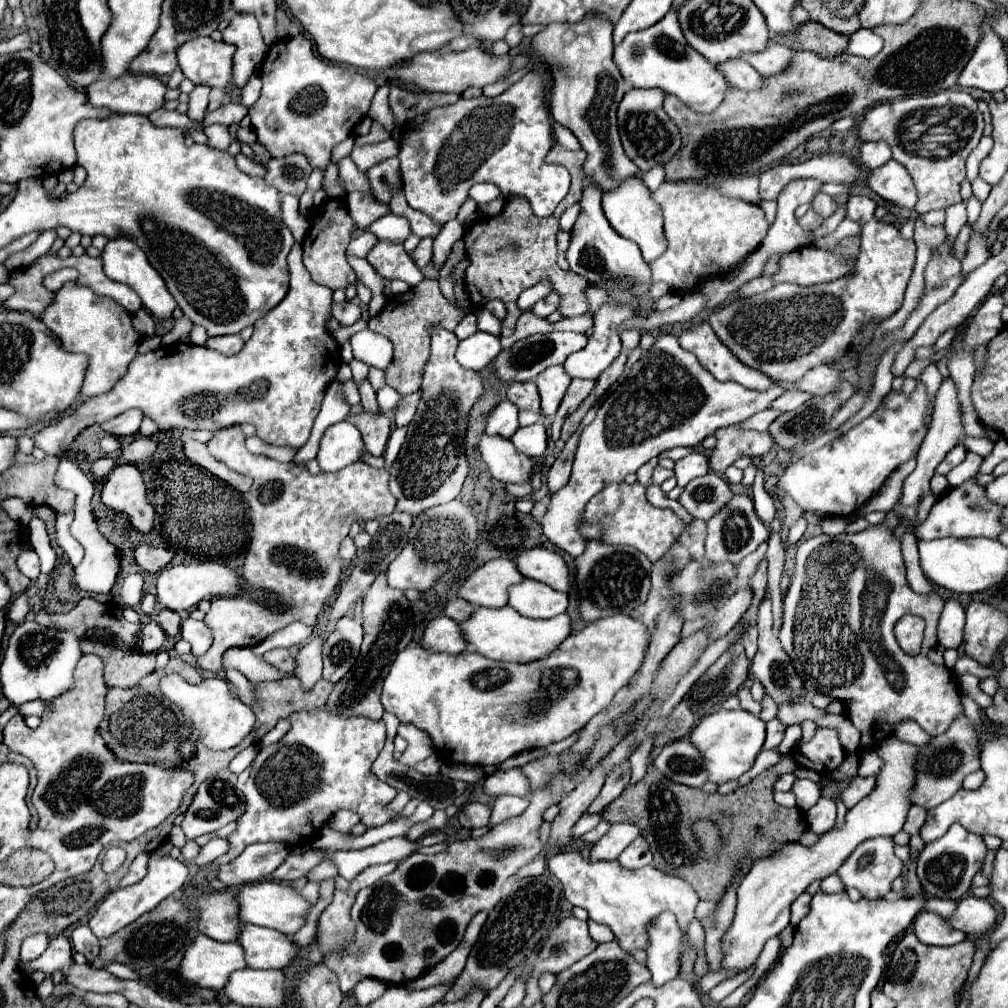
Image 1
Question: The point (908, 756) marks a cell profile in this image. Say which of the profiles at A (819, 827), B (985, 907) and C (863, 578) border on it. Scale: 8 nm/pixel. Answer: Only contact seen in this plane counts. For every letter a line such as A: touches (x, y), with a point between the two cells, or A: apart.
A: touches (827, 830)
B: apart
C: touches (883, 740)

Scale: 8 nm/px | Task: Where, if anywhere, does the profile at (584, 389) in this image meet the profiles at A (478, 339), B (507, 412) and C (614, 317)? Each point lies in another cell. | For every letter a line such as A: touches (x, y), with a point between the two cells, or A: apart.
A: apart
B: apart
C: touches (582, 378)

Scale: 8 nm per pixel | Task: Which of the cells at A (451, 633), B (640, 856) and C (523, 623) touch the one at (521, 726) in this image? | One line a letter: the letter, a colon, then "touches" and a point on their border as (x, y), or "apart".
A: touches (441, 652)
B: apart
C: touches (519, 662)

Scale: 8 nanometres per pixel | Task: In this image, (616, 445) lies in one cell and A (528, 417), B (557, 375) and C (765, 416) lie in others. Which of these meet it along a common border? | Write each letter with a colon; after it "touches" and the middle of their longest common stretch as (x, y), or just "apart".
A: apart
B: apart
C: touches (752, 415)

